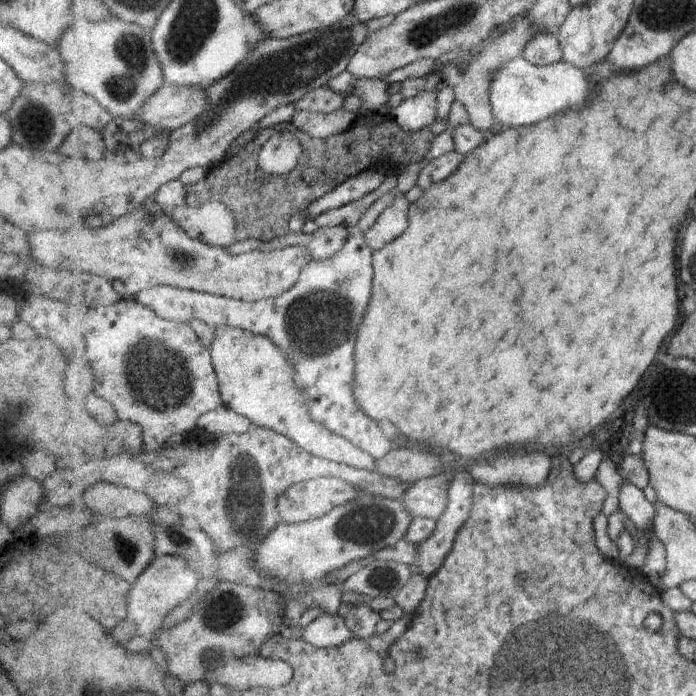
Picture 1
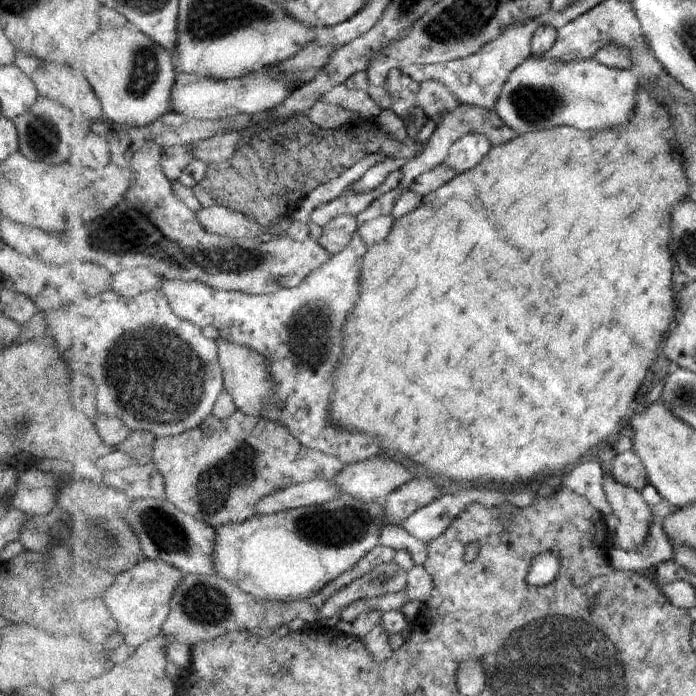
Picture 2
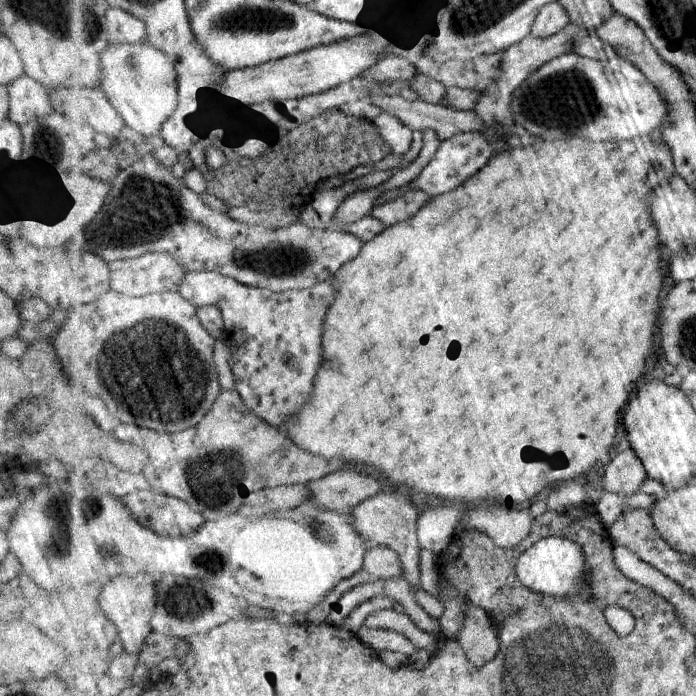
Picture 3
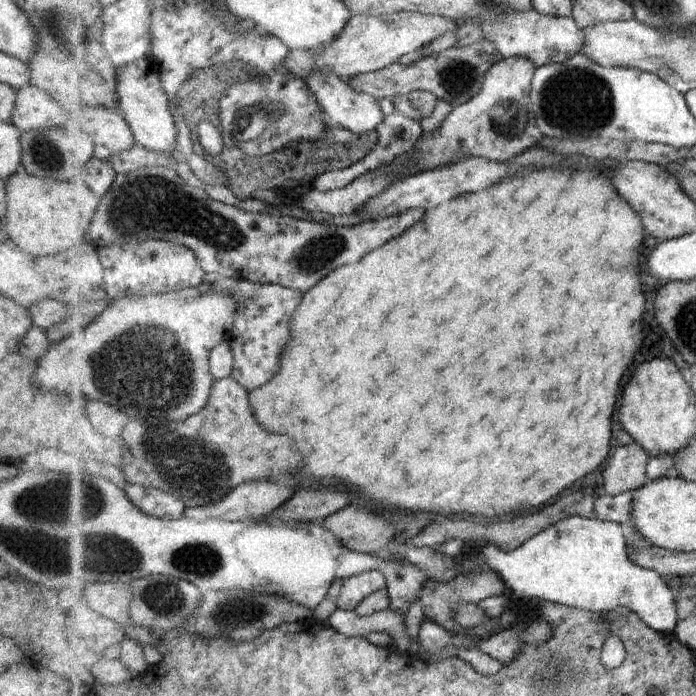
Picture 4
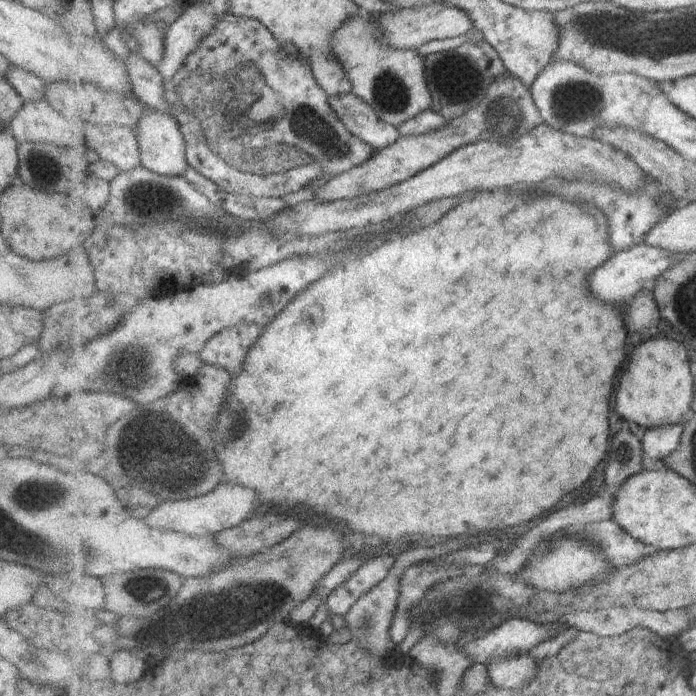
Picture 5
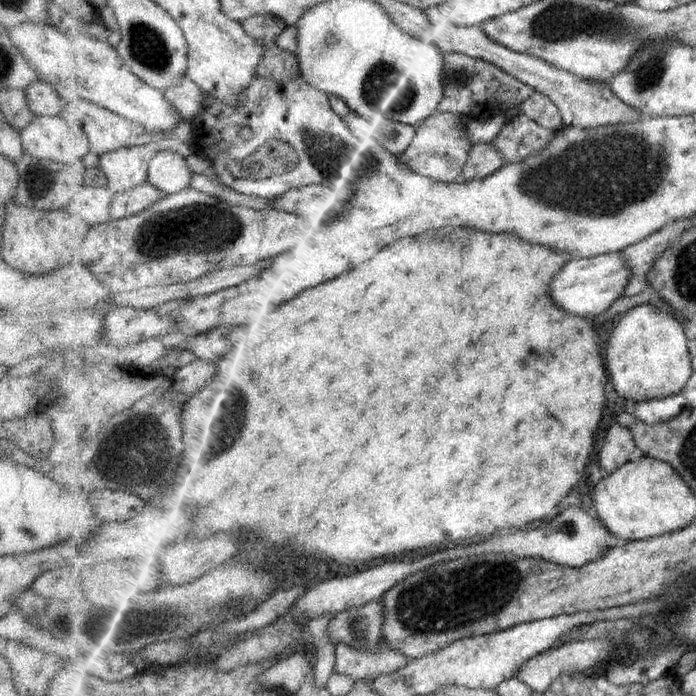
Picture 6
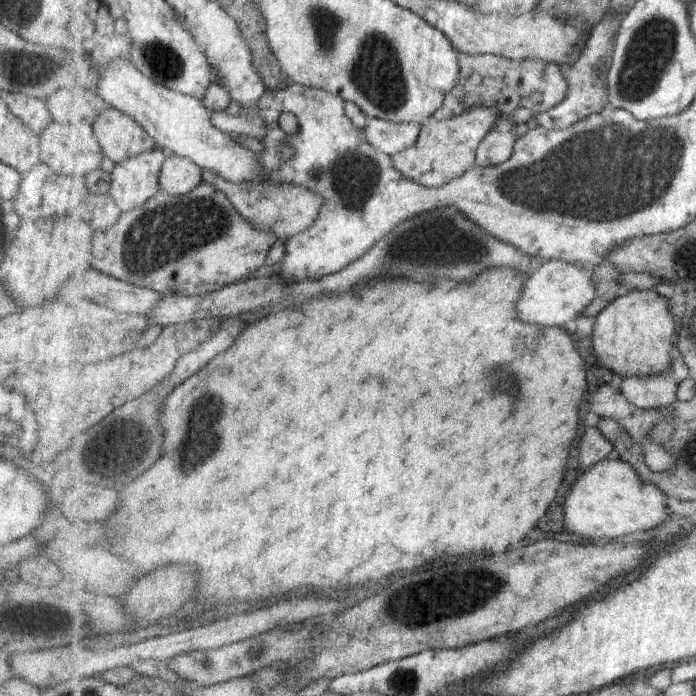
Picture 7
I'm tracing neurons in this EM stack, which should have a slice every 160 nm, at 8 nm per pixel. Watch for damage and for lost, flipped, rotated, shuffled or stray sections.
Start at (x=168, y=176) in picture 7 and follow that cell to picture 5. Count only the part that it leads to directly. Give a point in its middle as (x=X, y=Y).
(x=164, y=147)

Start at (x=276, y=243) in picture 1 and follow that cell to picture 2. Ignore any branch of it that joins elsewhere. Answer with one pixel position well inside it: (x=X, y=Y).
(x=340, y=233)

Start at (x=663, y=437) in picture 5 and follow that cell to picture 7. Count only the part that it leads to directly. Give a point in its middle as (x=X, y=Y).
(x=658, y=393)

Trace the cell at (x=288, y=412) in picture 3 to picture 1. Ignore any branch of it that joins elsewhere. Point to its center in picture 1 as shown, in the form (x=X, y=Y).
(x=317, y=322)

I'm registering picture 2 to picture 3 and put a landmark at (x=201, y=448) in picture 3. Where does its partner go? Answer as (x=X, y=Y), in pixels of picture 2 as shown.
(x=201, y=448)

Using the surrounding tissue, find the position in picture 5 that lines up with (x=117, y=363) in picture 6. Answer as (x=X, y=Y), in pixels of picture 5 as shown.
(x=119, y=359)

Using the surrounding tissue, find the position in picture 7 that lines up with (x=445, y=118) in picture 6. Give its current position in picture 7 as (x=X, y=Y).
(x=443, y=122)

